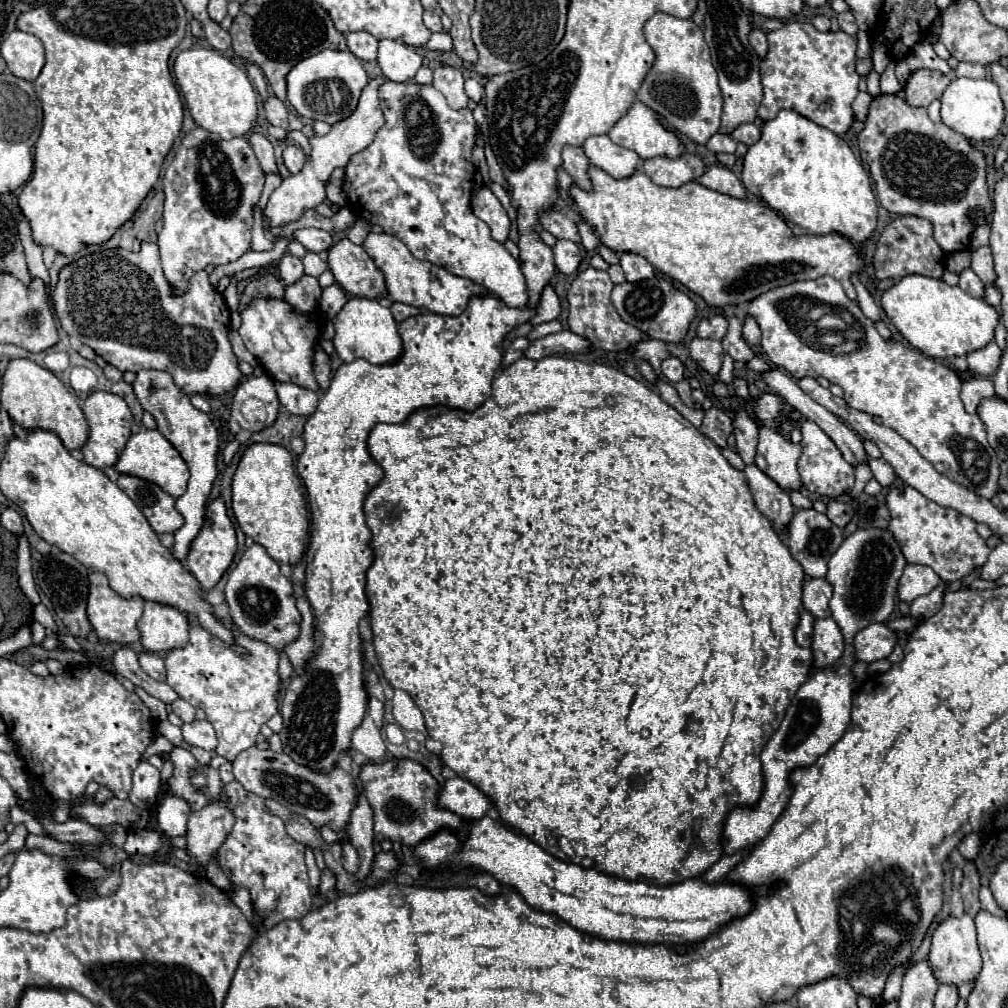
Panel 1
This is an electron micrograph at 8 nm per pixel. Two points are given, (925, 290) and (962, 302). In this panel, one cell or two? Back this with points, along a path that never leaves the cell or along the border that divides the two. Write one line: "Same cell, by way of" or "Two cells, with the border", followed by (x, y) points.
Same cell, by way of (945, 296)

